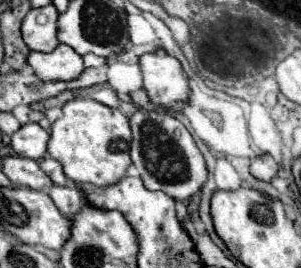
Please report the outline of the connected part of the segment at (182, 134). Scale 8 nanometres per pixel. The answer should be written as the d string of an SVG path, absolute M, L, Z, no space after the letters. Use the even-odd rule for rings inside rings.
M137 109L129 121L133 131L131 159L137 171L141 173L145 187L151 191L163 191L177 201L187 201L193 193L197 193L207 179L207 169L205 159L187 127L171 113L155 109L153 111Z

